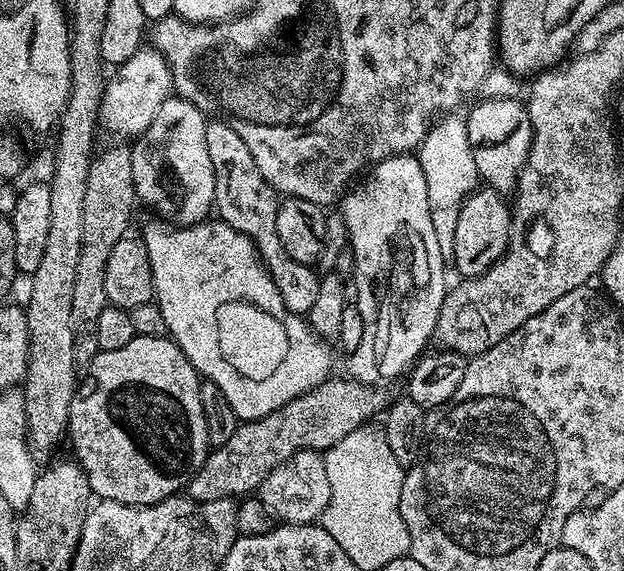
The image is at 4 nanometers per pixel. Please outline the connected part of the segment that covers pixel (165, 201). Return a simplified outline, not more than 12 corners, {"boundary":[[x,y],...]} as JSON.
{"boundary":[[170,96],[131,146],[136,195],[172,227],[209,220],[206,117]]}

